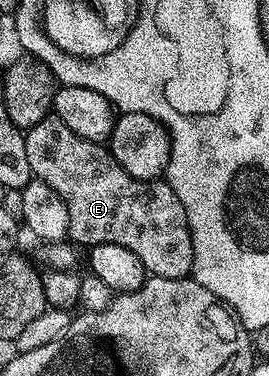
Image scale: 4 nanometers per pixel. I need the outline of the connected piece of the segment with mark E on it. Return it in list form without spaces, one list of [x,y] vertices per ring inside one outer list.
[[[54,114],[42,118],[38,126],[27,129],[24,132],[24,141],[26,158],[30,158],[33,177],[50,186],[65,203],[69,215],[67,235],[69,241],[73,240],[76,244],[84,244],[83,246],[93,244],[126,246],[126,250],[130,250],[142,261],[145,270],[158,278],[182,280],[192,276],[194,246],[186,210],[182,202],[178,202],[178,194],[174,194],[168,183],[130,178],[130,174],[126,174],[126,170],[118,166],[111,151],[103,143],[74,134],[74,130],[70,130],[70,126],[66,126],[66,122],[62,122]]]

